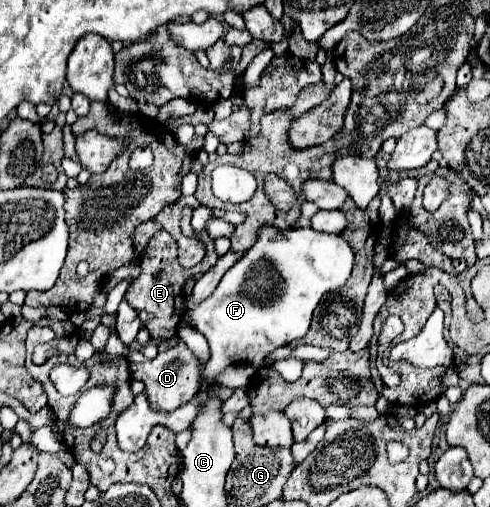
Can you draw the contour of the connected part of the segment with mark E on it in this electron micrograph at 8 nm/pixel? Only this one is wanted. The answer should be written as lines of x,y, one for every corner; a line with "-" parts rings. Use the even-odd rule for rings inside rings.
186,206
181,214
181,231
187,237
196,237
203,240
206,246
206,255
203,262
191,269
182,268
180,262
176,260
176,242
172,240
172,236
168,232
158,232
154,234
154,238
148,242
142,258
140,258
140,276
136,280
132,280
128,292
124,298
128,298
128,304
136,310
146,310
148,312
148,320
146,320
146,328
150,332
150,336
154,340
170,340
172,336
176,336
178,324
182,322
184,316
184,302
180,300
182,296
182,286
184,282
194,276
194,274
204,274
207,272
218,259
217,252
214,247
214,240
206,234
200,232
196,234
191,226
193,208

